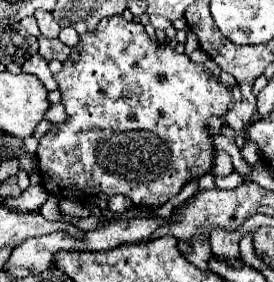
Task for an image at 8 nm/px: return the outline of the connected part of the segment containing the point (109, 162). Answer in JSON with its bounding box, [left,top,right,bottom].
[36,16,232,208]

